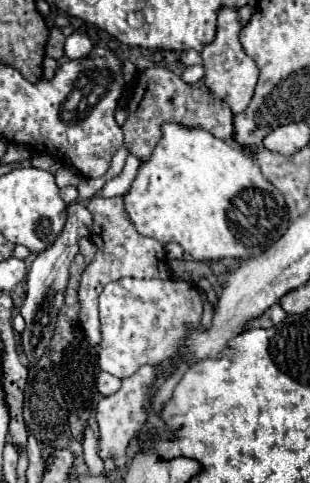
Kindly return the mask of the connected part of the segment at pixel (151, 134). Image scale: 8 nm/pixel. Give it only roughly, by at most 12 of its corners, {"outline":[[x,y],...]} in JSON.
{"outline":[[165,67],[139,72],[125,147],[149,161],[162,123],[233,137],[229,105]]}

